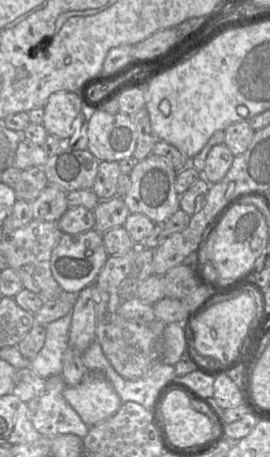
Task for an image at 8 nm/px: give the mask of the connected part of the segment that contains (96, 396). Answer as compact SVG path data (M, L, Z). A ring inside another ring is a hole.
M88 372L78 385L66 386L63 396L88 427L109 419L122 404L113 386L99 373Z

